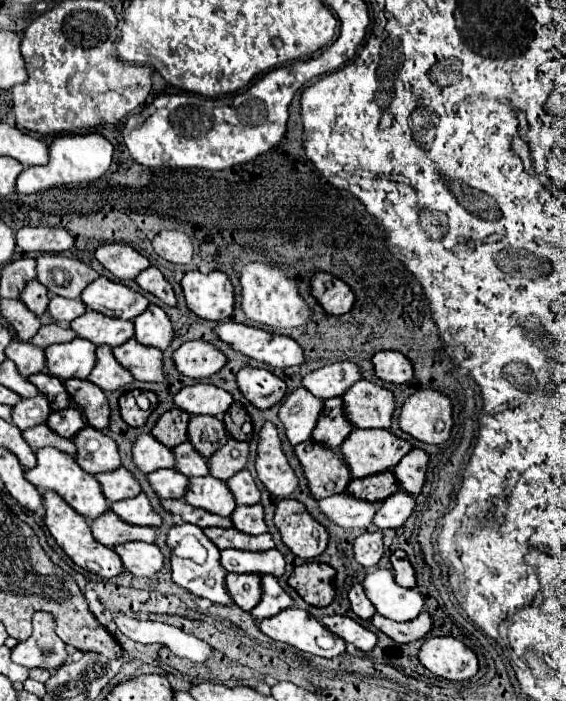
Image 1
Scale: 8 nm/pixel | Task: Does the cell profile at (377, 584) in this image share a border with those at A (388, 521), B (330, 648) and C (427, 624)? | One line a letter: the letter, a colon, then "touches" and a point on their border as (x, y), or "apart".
A: apart
B: apart
C: touches (398, 620)

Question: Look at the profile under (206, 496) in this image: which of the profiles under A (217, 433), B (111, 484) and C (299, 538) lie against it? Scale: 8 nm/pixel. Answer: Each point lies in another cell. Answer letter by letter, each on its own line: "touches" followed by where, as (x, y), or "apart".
A: apart
B: apart
C: apart

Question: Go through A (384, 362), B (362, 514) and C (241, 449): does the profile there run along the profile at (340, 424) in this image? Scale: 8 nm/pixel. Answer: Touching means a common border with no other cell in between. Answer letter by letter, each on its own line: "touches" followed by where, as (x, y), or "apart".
A: apart
B: apart
C: apart

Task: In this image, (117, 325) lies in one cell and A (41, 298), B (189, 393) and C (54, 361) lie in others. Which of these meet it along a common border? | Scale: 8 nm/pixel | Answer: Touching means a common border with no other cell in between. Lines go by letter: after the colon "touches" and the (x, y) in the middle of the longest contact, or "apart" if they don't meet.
A: apart
B: apart
C: touches (87, 340)

